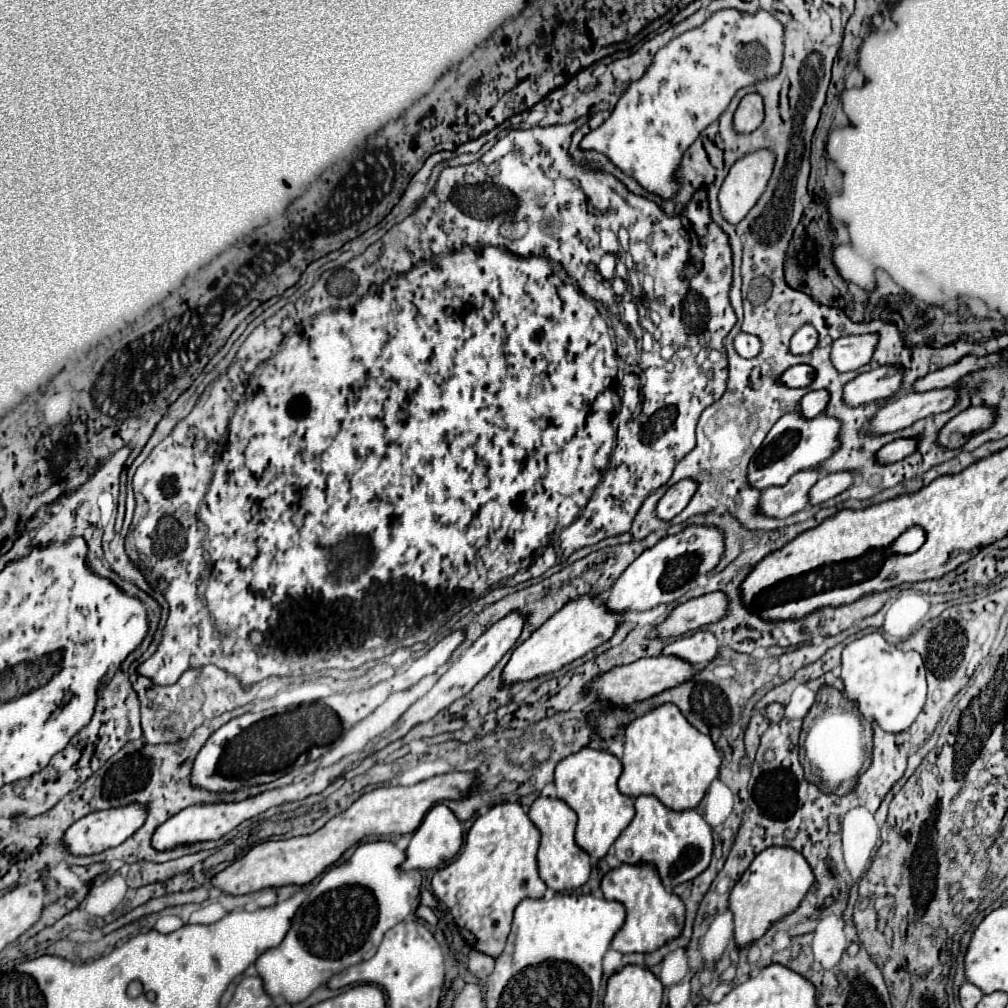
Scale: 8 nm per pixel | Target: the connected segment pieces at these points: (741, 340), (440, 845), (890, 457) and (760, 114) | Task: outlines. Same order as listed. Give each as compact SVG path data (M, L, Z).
M739 333L735 337L735 351L747 359L755 357L761 351L761 339L755 335L749 335L749 333Z
M439 803L429 809L425 819L417 827L417 831L413 833L409 847L405 851L407 859L401 863L401 869L405 869L405 871L407 869L437 869L443 863L451 861L459 853L461 845L463 845L463 831L461 831L459 819L455 817L455 813L447 805Z
M901 437L901 439L895 439L895 441L887 443L879 451L879 461L883 461L883 463L901 461L901 459L909 457L915 451L917 451L917 439L915 437Z
M749 93L741 99L737 111L735 111L735 131L737 133L751 133L755 131L761 121L765 117L765 105L763 105L763 97L759 93Z

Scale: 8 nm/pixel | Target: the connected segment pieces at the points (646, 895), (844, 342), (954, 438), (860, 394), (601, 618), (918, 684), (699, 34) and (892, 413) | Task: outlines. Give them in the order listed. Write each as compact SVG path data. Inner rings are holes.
M623 863L611 869L601 881L601 891L605 899L621 901L627 911L625 925L615 933L611 941L611 947L619 953L651 953L683 931L685 905L675 893L663 887L659 873L651 863Z
M879 333L847 335L833 341L831 361L839 371L851 371L867 365L879 343Z
M989 405L965 409L943 427L943 431L939 433L939 443L949 449L963 447L971 435L985 431L995 423L995 413L997 409Z
M883 365L857 375L845 385L845 403L851 407L865 405L879 399L889 399L903 385L901 365Z
M583 595L575 601L569 601L559 613L555 613L551 619L547 619L525 643L521 643L507 667L503 669L503 683L515 683L515 681L527 681L539 675L547 675L553 671L559 671L561 667L573 663L575 659L583 657L585 653L593 651L595 647L603 645L613 637L621 623L623 613L615 613L607 607L605 601L597 599L595 595Z
M879 631L867 633L845 645L841 679L845 683L845 695L857 703L859 711L889 733L907 729L925 705L927 681L921 655L889 645Z
M721 9L713 13L701 27L689 29L683 35L671 39L663 49L653 57L653 63L647 67L645 75L639 81L633 81L627 91L617 101L611 117L581 141L581 151L599 151L623 173L631 171L631 177L649 193L659 195L661 199L671 199L677 193L675 171L681 165L683 153L699 137L699 133L709 127L719 115L727 109L729 101L737 89L755 83L757 79L771 77L781 69L783 61L783 27L767 11L759 9L757 13L741 13L737 9Z
M945 387L945 389L931 389L923 393L907 393L903 397L887 401L885 407L879 409L875 419L869 425L871 433L883 435L905 429L915 421L949 411L959 401L959 387Z

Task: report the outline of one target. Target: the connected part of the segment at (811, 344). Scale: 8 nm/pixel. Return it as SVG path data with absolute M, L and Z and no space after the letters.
M803 325L791 339L791 353L795 353L795 355L809 353L811 349L815 349L817 343L819 343L817 329L813 325Z

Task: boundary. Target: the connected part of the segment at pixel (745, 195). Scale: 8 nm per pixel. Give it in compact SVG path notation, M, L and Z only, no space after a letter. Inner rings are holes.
M771 149L753 151L735 161L719 191L721 213L729 223L739 223L763 195L773 173L775 153Z

